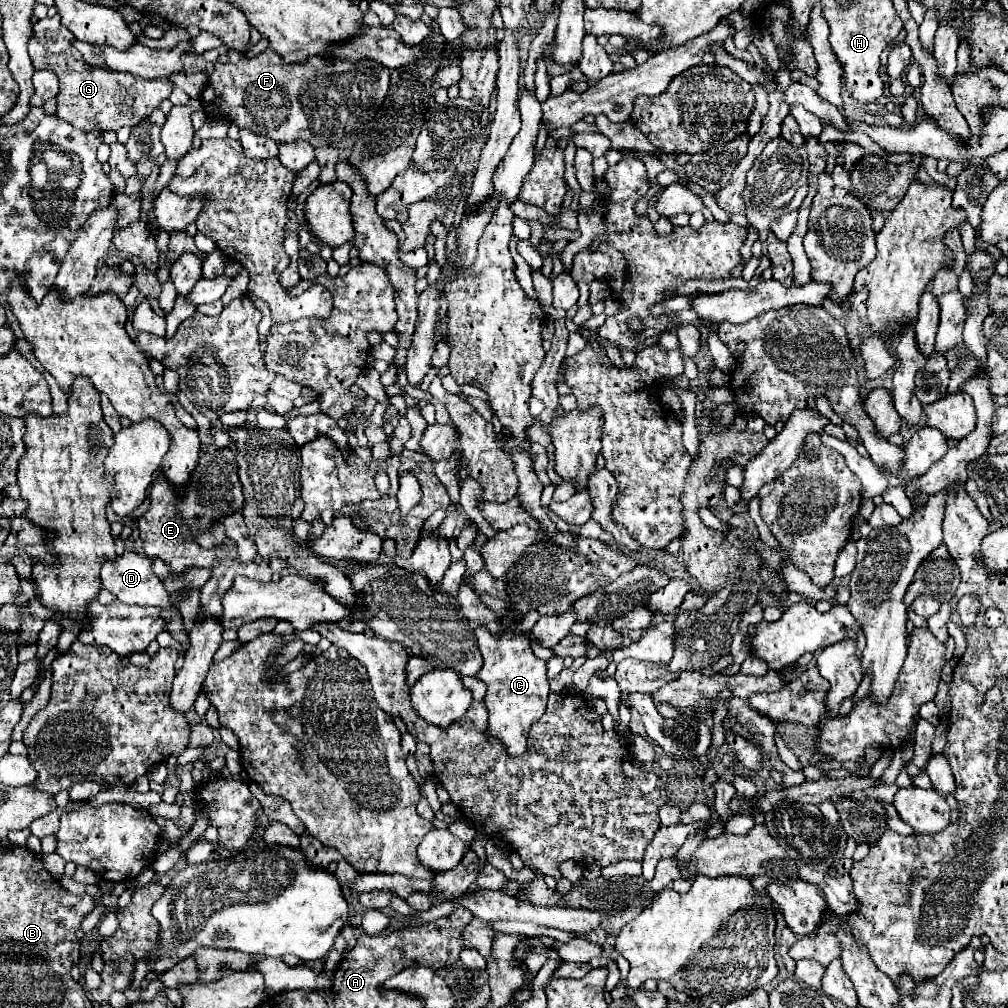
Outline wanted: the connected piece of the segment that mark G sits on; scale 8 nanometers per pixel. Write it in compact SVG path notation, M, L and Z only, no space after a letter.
M34 35L28 41L28 51L34 69L48 69L58 75L60 91L56 97L56 115L78 127L80 131L118 131L120 127L134 127L142 119L146 119L164 99L168 99L172 91L170 79L148 81L132 77L130 73L112 71L108 67L92 67L74 47L58 55L46 53L44 47L34 39Z

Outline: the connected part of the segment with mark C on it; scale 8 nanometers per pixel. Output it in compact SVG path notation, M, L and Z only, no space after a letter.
M478 627L476 639L484 659L484 665L476 673L476 679L486 683L484 697L484 705L488 711L486 735L502 741L510 757L518 757L526 751L526 737L530 725L536 719L540 719L546 709L546 699L550 693L546 679L546 661L538 659L532 653L530 639L526 635L504 633L502 637L496 637L486 627Z

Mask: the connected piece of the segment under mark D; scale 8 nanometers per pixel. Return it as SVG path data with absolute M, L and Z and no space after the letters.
M126 553L122 557L118 557L116 561L108 561L104 563L102 569L102 589L108 589L110 593L114 593L122 603L134 603L134 605L152 605L160 609L160 615L164 617L164 621L168 621L168 625L164 627L164 631L168 631L172 635L172 639L176 639L180 643L180 653L186 653L190 649L190 639L186 635L184 623L182 623L182 615L176 607L172 607L168 593L164 589L162 579L152 571L152 561L144 555L134 555L134 553Z

